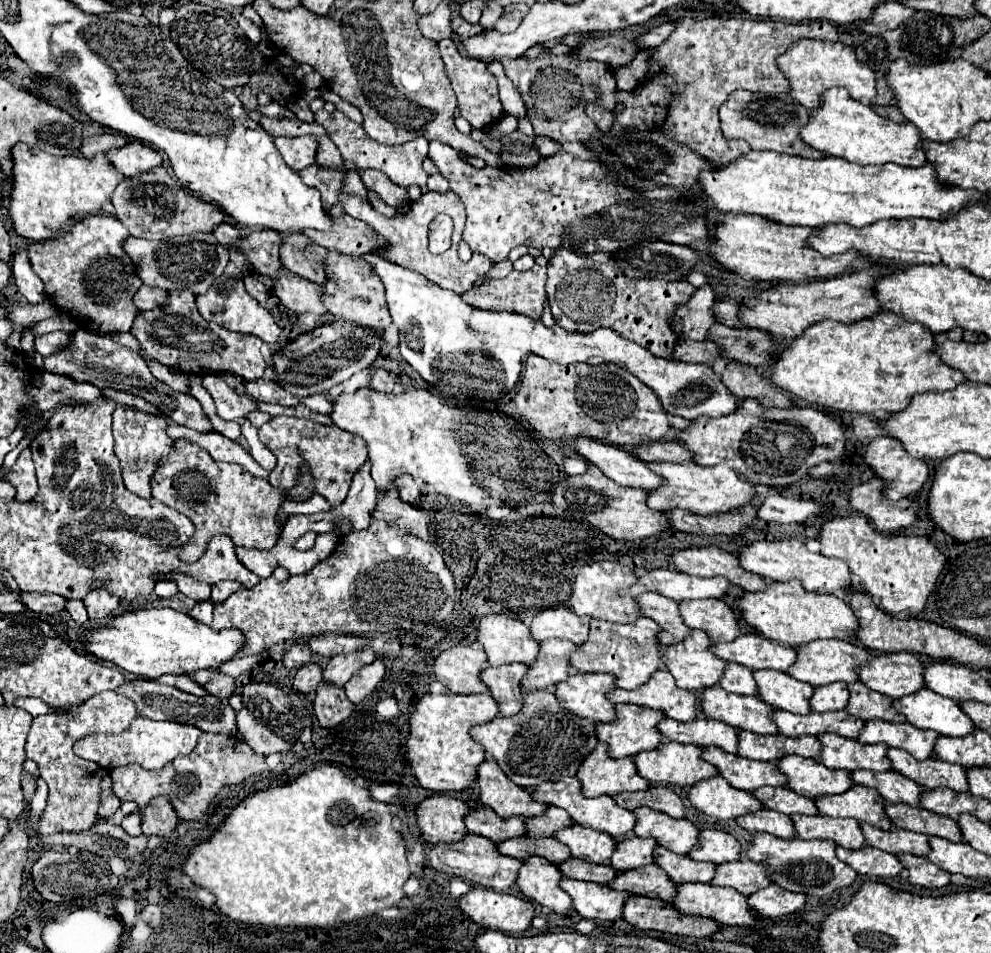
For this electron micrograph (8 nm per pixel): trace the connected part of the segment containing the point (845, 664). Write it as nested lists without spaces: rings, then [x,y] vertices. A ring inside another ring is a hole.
[[[813,640],[813,644],[805,648],[795,648],[795,650],[799,658],[793,664],[793,668],[789,668],[787,674],[813,684],[815,688],[821,684],[831,684],[836,681],[847,682],[847,684],[857,682],[859,680],[857,670],[871,660],[871,654],[867,648],[847,642],[847,640]]]

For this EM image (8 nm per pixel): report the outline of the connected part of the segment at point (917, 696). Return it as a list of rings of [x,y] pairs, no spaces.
[[[929,688],[895,700],[895,708],[907,716],[909,724],[923,730],[937,730],[943,736],[969,736],[975,732],[973,720],[955,700]]]

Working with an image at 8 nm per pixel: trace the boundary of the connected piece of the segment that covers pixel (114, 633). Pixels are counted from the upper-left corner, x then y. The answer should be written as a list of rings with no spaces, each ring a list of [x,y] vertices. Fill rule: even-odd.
[[[141,608],[117,616],[107,626],[83,638],[89,652],[119,668],[155,680],[163,674],[191,674],[205,668],[217,668],[235,658],[245,646],[245,634],[237,628],[213,630],[173,608]]]

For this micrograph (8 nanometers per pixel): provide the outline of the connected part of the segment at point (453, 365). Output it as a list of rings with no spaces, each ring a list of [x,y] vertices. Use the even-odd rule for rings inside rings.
[[[365,254],[363,260],[377,272],[385,286],[387,306],[399,328],[401,356],[437,390],[437,394],[467,400],[501,400],[517,386],[521,360],[531,350],[533,354],[563,364],[613,362],[649,384],[659,394],[663,408],[673,416],[685,416],[689,420],[699,416],[717,418],[729,416],[739,408],[739,400],[727,390],[711,366],[657,358],[643,346],[621,338],[609,328],[599,328],[591,334],[571,334],[559,326],[547,328],[543,322],[529,316],[477,310],[467,306],[459,294],[443,290],[425,276],[405,270],[377,254]],[[483,388],[489,388],[489,394],[481,394]]]

